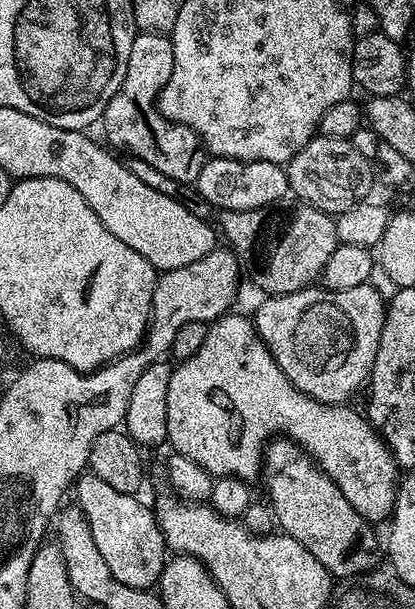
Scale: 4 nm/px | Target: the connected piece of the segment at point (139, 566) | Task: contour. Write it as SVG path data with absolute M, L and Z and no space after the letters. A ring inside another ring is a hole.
M92 474L82 475L76 481L75 492L76 488L76 507L80 508L81 513L85 516L87 526L91 528L91 534L95 537L95 546L99 546L99 554L103 554L111 574L115 574L115 578L119 582L123 582L123 586L135 586L146 590L152 589L160 581L161 571L165 569L165 561L167 559L165 539L161 533L161 527L157 521L154 509L150 505L148 508L147 505L140 504L136 495L123 494L119 490L107 486L107 482L103 482L103 478Z

